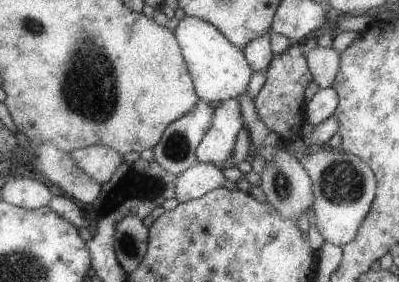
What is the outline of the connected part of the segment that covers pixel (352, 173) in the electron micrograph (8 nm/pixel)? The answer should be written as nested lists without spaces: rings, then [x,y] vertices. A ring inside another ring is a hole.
[[[338,149],[317,150],[307,156],[297,156],[297,160],[311,180],[313,203],[311,218],[323,241],[337,247],[347,245],[356,237],[365,214],[372,205],[376,188],[373,172],[359,158]]]

